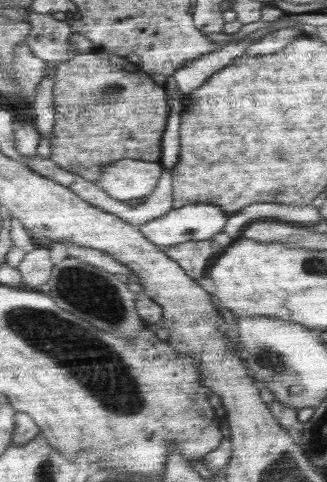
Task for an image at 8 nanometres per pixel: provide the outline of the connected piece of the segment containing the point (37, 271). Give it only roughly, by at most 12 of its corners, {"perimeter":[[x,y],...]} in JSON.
{"perimeter":[[37,246],[16,267],[24,288],[38,290],[53,265],[49,248]]}

